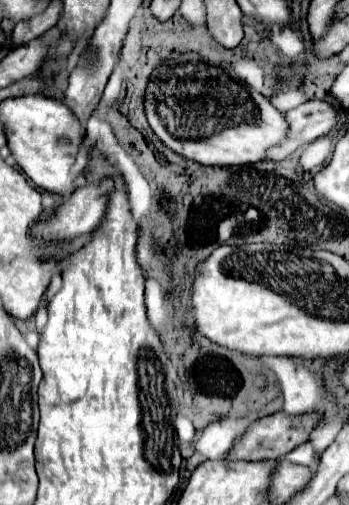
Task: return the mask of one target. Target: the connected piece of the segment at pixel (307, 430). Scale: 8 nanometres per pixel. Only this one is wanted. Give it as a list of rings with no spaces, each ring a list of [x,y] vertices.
[[[278,411],[274,415],[262,417],[258,419],[244,435],[242,441],[236,443],[230,453],[228,459],[244,459],[244,461],[264,461],[264,459],[282,459],[286,453],[294,451],[298,445],[306,443],[310,439],[310,433],[314,431],[314,427],[320,423],[322,415],[320,413],[306,413],[306,415],[286,415],[284,411]]]

